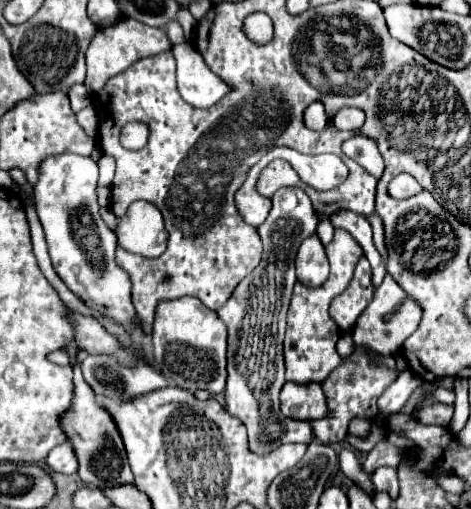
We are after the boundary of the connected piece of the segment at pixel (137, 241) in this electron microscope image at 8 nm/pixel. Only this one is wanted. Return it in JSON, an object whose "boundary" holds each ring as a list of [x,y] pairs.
{"boundary":[[[133,201],[123,217],[101,207],[105,223],[115,231],[119,245],[141,257],[159,257],[167,247],[163,217],[149,201]]]}

